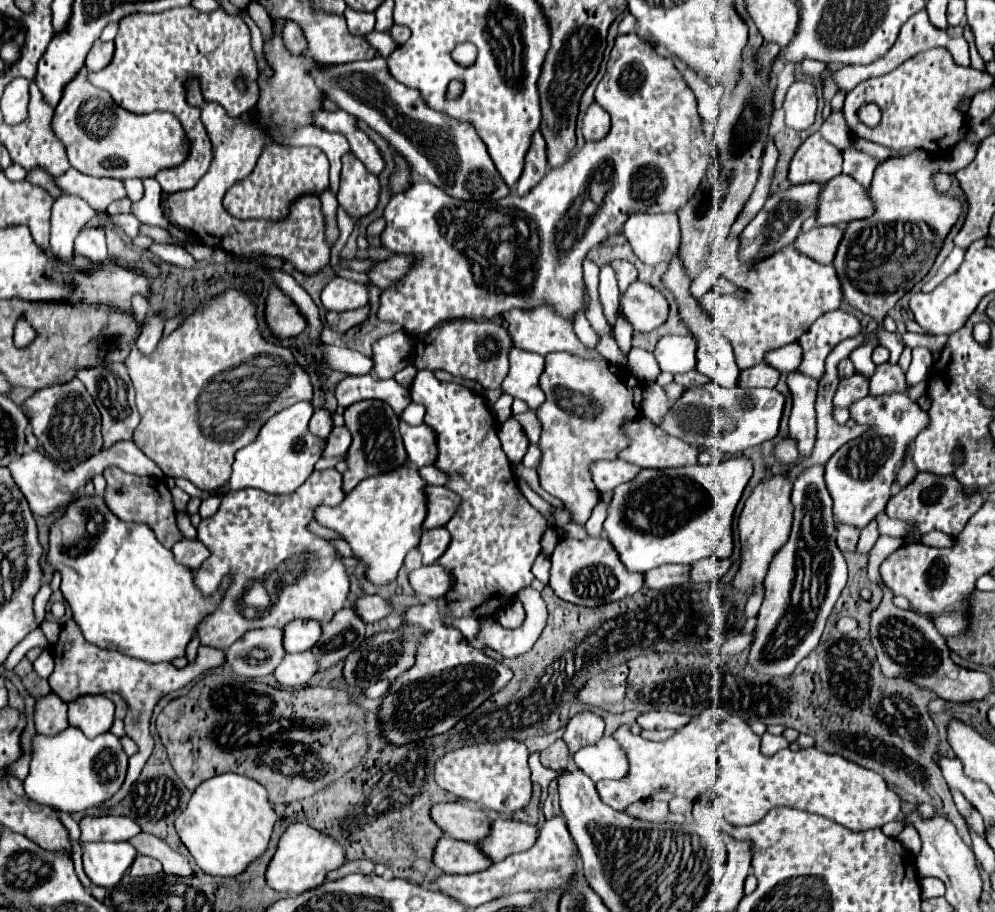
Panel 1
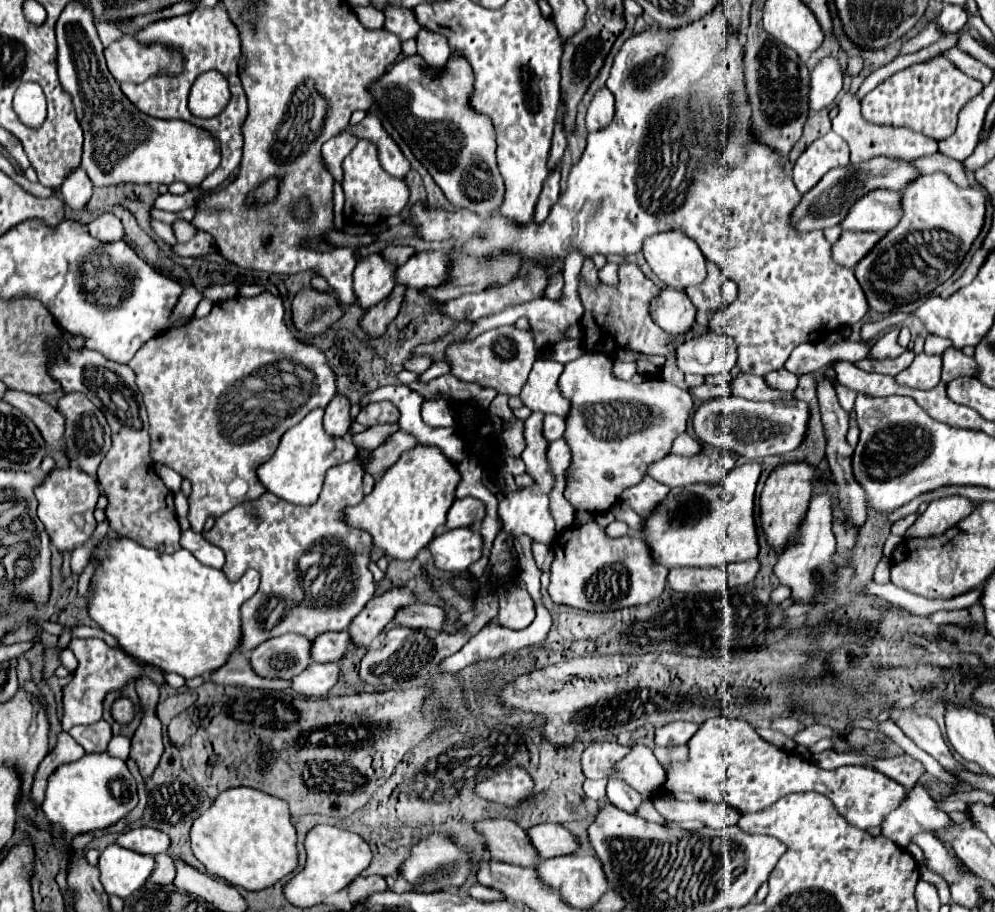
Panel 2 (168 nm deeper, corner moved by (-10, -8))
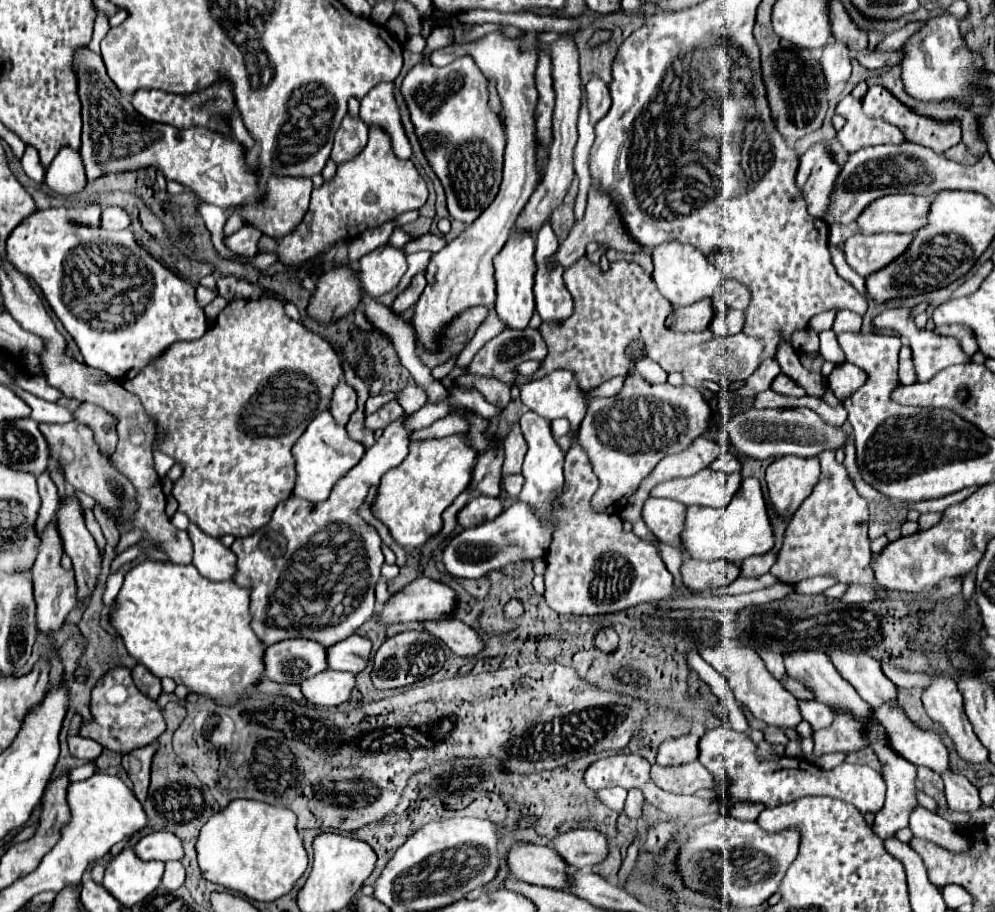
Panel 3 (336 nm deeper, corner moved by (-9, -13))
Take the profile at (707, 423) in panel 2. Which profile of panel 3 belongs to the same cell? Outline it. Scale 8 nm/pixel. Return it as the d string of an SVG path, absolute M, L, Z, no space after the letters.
M750 409L744 413L734 415L728 421L720 423L720 431L728 435L730 445L750 457L750 459L768 459L768 457L782 457L782 455L796 455L796 457L816 457L822 451L838 451L846 445L848 433L842 427L826 423L820 415L812 409Z

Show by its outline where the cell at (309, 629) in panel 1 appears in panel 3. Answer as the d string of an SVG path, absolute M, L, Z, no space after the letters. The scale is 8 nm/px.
M350 635L346 641L332 645L328 649L328 667L336 671L360 673L366 669L372 651L372 641L362 635Z

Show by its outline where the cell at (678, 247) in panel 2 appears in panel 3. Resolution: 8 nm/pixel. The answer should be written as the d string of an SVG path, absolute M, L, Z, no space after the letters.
M674 241L662 243L656 249L652 249L652 261L654 261L652 279L656 281L658 291L672 305L678 307L692 305L694 301L712 297L716 291L724 287L724 275L712 263L708 263L708 259L702 257L702 253L698 253L698 249L694 249L692 245L682 245Z

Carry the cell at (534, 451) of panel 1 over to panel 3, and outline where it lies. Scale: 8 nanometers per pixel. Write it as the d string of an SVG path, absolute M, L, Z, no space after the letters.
M560 369L560 371L554 371L550 373L548 377L542 377L538 381L532 381L532 383L526 383L520 387L520 395L522 395L522 403L532 409L534 413L542 415L544 419L552 421L552 419L558 419L558 417L566 417L570 421L570 431L557 440L560 447L567 452L570 449L571 439L574 435L575 428L580 426L580 421L584 419L586 415L586 401L584 401L584 393L574 377L572 371L568 369Z

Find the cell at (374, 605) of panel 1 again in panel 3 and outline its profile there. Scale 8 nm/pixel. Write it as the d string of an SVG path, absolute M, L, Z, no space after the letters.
M446 619L446 621L432 621L424 623L426 631L440 637L458 657L474 657L484 649L484 639L468 625L464 625L458 619Z

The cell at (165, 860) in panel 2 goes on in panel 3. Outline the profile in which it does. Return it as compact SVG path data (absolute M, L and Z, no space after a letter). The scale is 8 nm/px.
M168 861L168 863L166 863L164 877L162 877L162 885L164 885L168 891L176 891L178 887L184 885L184 877L186 877L184 865L182 865L180 861Z

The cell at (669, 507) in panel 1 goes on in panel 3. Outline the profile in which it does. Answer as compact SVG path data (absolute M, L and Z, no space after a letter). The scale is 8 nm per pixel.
M754 477L744 479L728 507L722 509L700 507L700 505L688 507L682 543L686 545L686 551L690 553L692 559L706 559L706 561L714 559L742 561L752 555L768 553L774 547L774 529L768 517L760 481Z

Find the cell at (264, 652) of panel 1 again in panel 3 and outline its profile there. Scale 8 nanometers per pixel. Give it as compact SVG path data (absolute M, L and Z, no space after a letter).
M310 639L278 641L266 649L266 677L276 683L302 683L328 669L326 651Z

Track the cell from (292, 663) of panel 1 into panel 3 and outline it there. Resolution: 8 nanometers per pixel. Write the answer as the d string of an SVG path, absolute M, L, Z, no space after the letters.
M332 671L318 673L318 677L306 679L302 685L306 701L318 707L336 707L350 701L350 693L356 687L356 675Z

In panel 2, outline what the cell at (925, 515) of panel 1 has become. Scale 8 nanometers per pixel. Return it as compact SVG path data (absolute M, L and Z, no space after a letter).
M915 512L915 514L909 514L909 516L905 516L905 518L901 518L901 520L897 520L893 526L891 526L891 532L893 534L897 534L897 536L903 536L905 534L905 530L915 522L919 518L919 514Z

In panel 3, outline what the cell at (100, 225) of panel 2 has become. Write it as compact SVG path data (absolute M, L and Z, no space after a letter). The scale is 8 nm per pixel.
M106 207L102 213L102 229L108 231L118 231L118 229L126 229L130 225L130 215L126 209L122 207Z

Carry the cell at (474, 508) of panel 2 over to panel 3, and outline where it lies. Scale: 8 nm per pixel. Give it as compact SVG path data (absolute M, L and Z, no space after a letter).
M478 497L472 499L460 513L458 513L458 523L462 527L476 527L484 521L490 521L502 513L504 501L500 497Z

